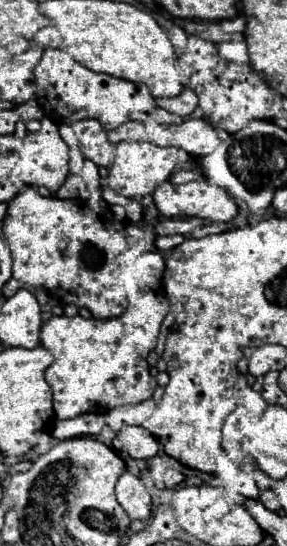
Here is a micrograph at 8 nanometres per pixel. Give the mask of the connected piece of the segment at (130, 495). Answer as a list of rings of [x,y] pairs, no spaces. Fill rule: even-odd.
[[[122,472],[116,482],[116,500],[134,520],[146,520],[150,516],[150,494],[140,478],[130,472]]]

